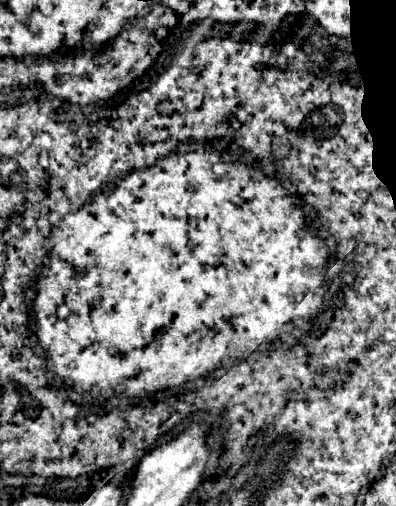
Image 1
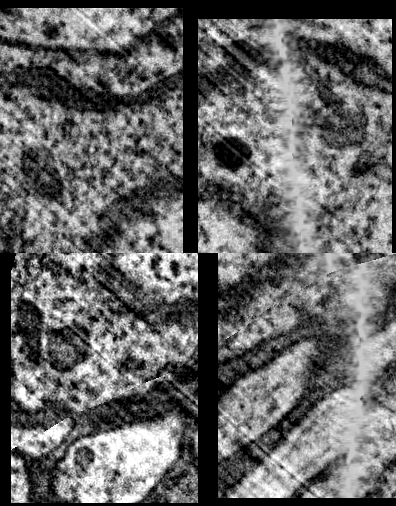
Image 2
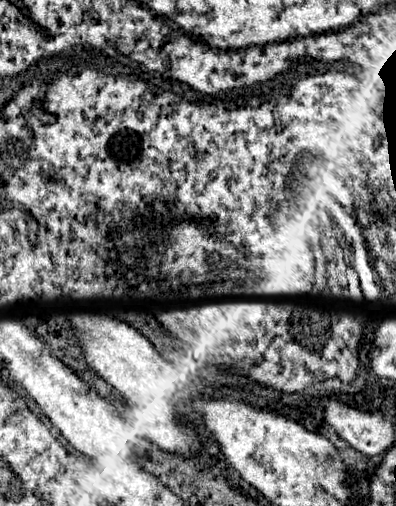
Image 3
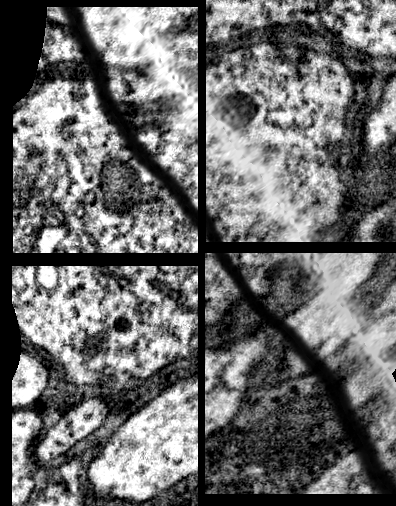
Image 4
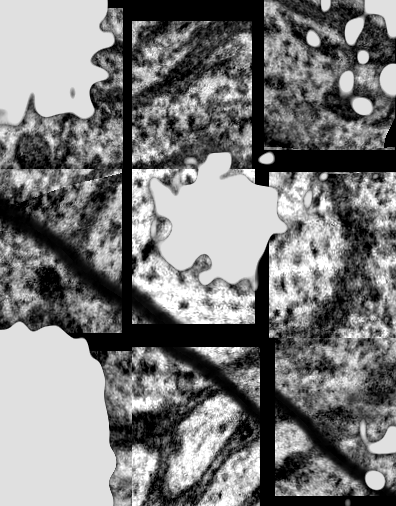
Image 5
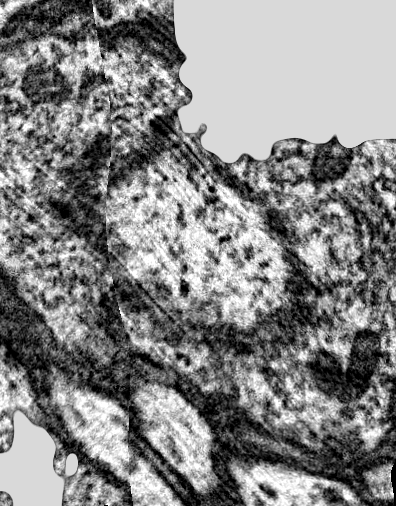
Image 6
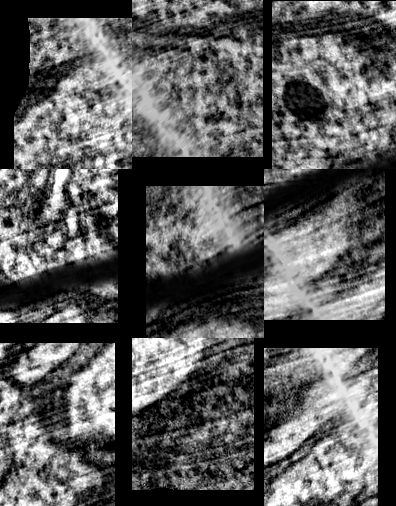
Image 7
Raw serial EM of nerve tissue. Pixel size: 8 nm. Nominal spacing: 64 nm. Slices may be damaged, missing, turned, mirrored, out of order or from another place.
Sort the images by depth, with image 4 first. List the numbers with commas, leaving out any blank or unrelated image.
4, 7, 3, 2, 6, 5, 1

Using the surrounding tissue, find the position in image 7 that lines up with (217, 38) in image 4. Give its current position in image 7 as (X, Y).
(282, 22)

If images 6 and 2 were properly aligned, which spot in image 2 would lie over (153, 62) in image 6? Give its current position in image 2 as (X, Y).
(240, 80)

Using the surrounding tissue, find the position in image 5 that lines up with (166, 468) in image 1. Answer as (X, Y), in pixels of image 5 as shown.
(189, 442)

